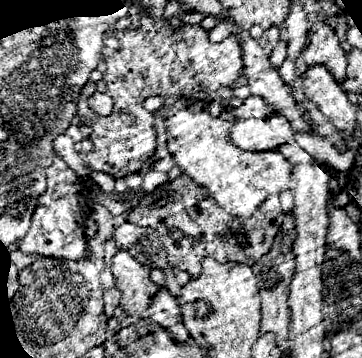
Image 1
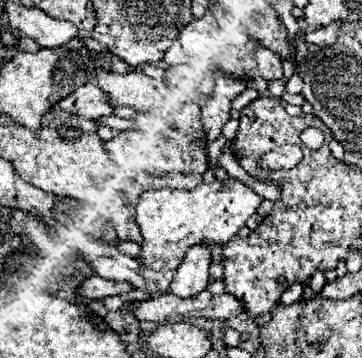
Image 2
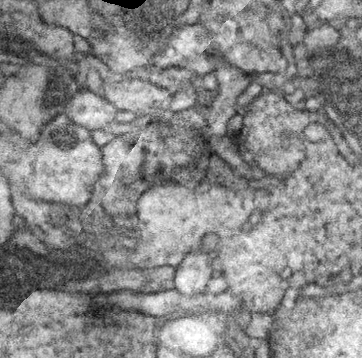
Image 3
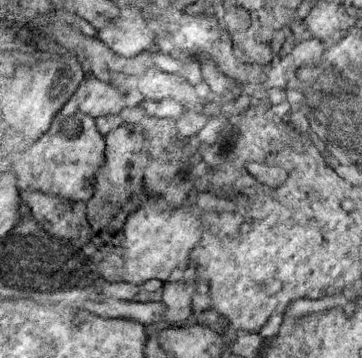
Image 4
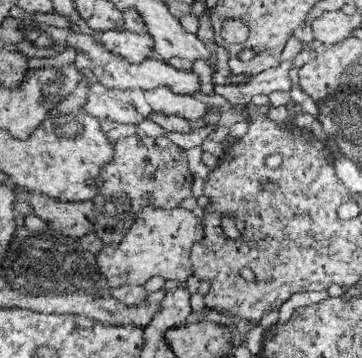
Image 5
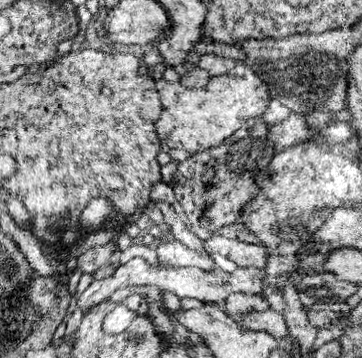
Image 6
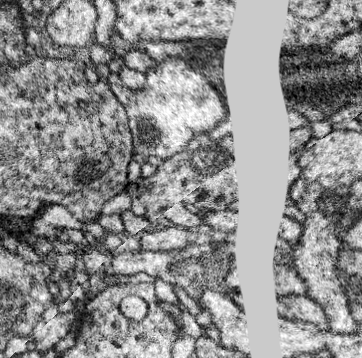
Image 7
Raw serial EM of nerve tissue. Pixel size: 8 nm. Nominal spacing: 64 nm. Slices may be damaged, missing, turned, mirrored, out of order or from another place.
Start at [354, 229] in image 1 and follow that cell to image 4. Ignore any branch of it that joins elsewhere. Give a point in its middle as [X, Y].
[126, 291]

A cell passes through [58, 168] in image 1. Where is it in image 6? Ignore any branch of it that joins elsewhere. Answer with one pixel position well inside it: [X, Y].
[233, 347]

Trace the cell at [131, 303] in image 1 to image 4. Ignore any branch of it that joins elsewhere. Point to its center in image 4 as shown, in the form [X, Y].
[153, 86]

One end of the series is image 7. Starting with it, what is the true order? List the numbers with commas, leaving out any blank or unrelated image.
7, 6, 5, 4, 3, 2, 1

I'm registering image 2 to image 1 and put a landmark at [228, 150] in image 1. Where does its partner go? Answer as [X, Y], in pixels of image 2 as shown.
[199, 229]

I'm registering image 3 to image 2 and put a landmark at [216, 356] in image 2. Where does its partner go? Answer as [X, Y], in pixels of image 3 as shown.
[221, 350]

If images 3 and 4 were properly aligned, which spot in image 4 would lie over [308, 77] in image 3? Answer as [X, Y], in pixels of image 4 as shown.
[293, 89]

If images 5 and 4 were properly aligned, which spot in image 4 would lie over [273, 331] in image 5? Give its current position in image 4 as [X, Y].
[273, 343]

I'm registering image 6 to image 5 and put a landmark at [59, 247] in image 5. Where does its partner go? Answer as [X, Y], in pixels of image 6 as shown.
[300, 100]

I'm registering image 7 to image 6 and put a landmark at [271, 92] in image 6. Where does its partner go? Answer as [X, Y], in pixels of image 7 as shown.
[219, 102]

